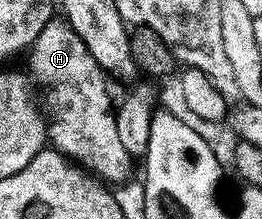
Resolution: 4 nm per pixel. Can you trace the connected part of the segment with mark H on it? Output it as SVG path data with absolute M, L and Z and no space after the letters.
M53 17L31 44L30 55L30 78L47 87L42 102L49 120L47 138L50 146L108 184L118 185L130 180L133 156L117 137L115 111L107 92L109 79L97 61L93 61L93 53L85 49L85 41L73 33L66 19Z

